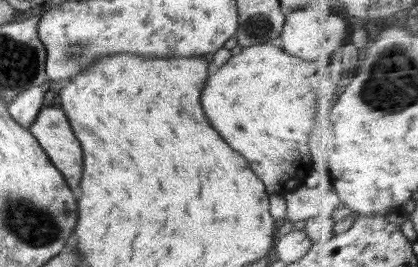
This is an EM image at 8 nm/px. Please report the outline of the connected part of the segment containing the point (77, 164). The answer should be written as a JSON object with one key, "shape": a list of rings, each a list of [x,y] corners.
{"shape":[[[54,105],[43,106],[28,129],[64,176],[73,196],[79,198],[83,154],[63,109]]]}

